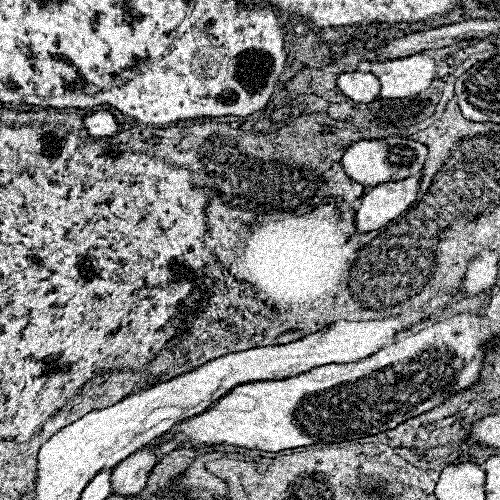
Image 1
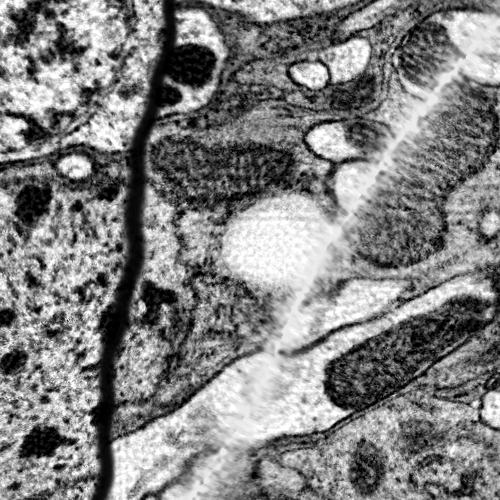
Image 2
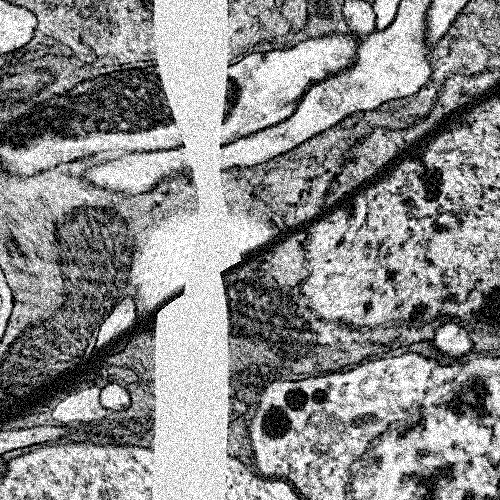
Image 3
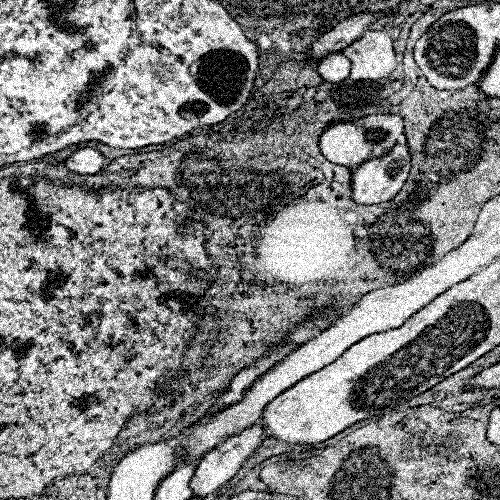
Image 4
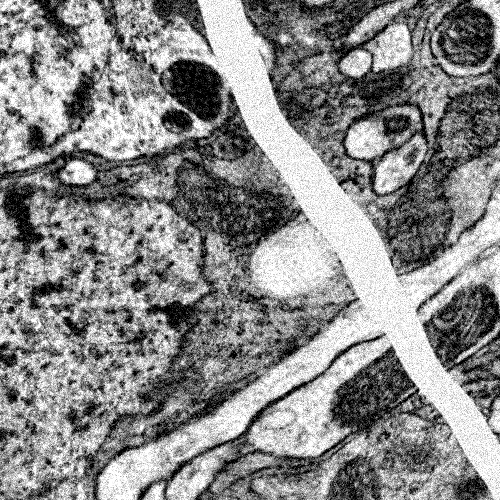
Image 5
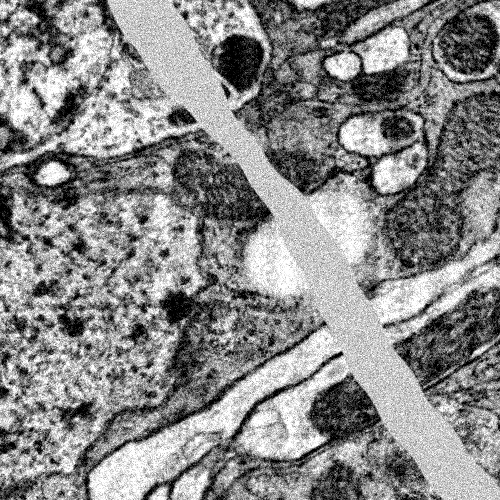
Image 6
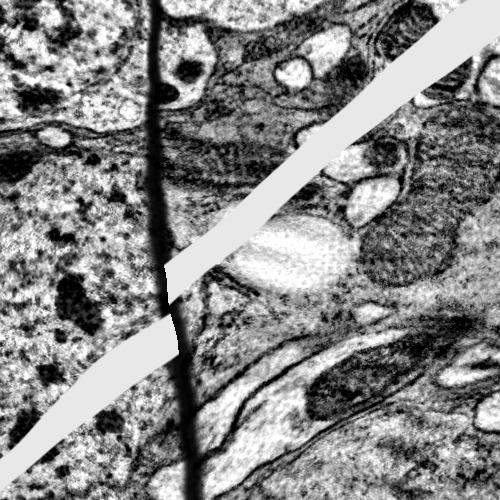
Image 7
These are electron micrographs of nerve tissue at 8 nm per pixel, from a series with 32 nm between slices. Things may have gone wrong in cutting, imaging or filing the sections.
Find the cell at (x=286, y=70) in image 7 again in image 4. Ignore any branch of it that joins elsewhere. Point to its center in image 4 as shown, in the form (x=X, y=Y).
(x=335, y=69)

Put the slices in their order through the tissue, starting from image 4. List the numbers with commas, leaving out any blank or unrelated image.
4, 5, 6, 1, 2, 3, 7

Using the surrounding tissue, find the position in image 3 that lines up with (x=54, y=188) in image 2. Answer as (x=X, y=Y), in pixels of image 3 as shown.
(x=472, y=318)

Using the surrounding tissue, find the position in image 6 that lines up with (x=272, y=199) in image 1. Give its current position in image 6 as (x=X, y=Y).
(x=254, y=201)

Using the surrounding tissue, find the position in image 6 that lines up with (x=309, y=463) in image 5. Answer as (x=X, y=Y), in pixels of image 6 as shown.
(x=291, y=463)

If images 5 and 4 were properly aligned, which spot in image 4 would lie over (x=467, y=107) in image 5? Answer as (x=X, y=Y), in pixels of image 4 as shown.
(x=451, y=124)

